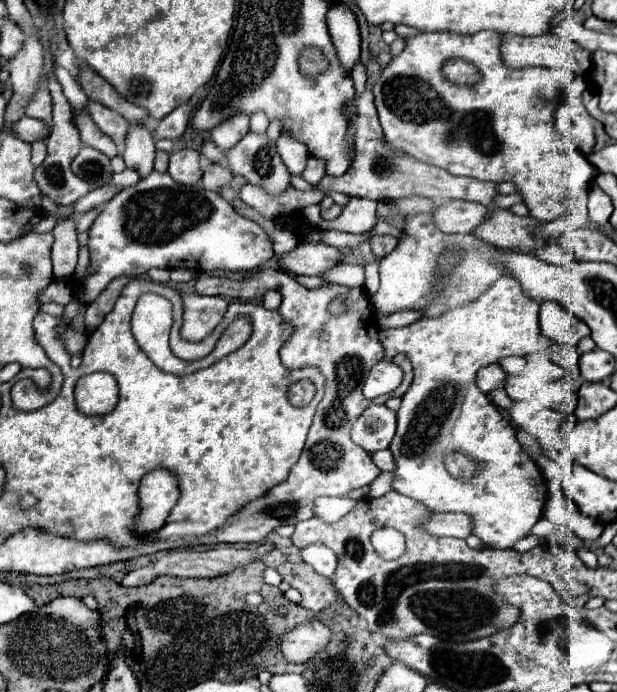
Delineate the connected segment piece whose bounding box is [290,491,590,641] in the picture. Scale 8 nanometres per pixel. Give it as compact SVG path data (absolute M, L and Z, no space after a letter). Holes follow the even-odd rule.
M388 491L386 495L378 497L378 499L362 499L360 503L356 503L352 507L352 511L348 511L340 521L326 525L320 519L306 519L296 523L294 535L290 537L292 543L298 549L304 549L310 543L322 543L328 545L336 557L338 557L338 567L336 567L336 575L334 575L334 583L338 593L344 597L344 601L360 615L368 621L368 629L382 633L386 637L412 637L418 633L430 633L434 637L440 639L448 639L448 641L472 641L472 639L480 639L480 637L488 637L492 633L496 633L498 629L508 629L514 625L514 607L504 603L496 593L494 593L494 581L500 577L508 577L508 575L516 575L516 573L528 573L534 575L538 579L544 579L548 583L554 583L554 587L570 601L568 595L568 581L578 579L584 581L584 585L590 587L586 569L580 571L578 567L582 565L580 559L576 557L576 553L564 553L562 561L560 559L552 559L556 555L550 555L550 551L546 547L534 547L532 551L526 553L518 553L512 549L470 549L466 545L464 539L448 539L448 537L430 537L428 533L418 529L418 523L424 515L428 515L430 511L406 497L400 495L396 491ZM380 527L394 527L398 531L404 533L406 537L406 553L394 561L384 561L376 555L376 551L370 545L370 533L380 529Z

